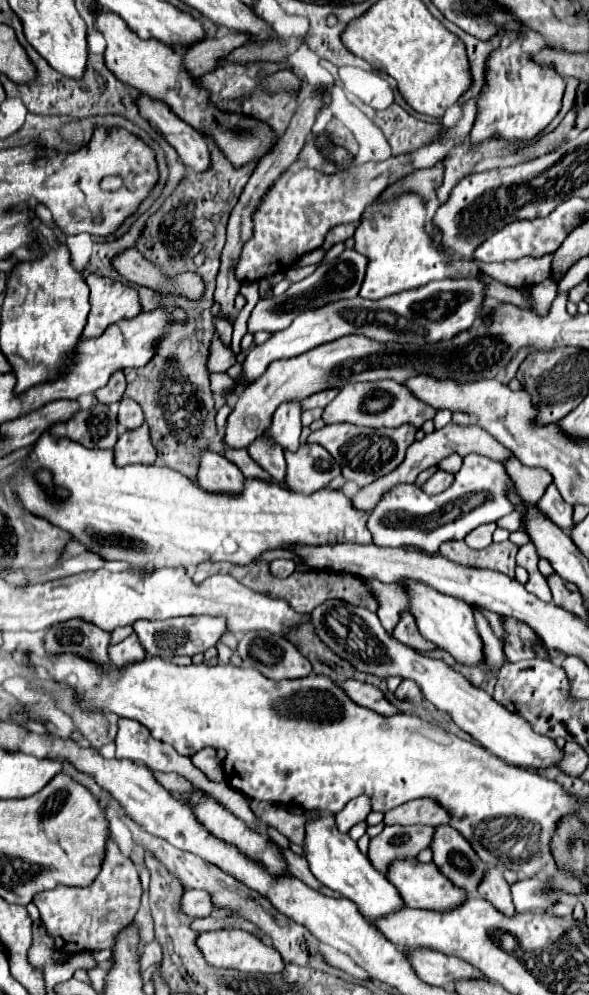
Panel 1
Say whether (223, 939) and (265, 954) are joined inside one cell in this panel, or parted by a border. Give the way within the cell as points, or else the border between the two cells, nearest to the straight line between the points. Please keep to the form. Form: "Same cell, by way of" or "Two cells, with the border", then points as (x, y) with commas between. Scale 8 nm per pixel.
Same cell, by way of (250, 942)

